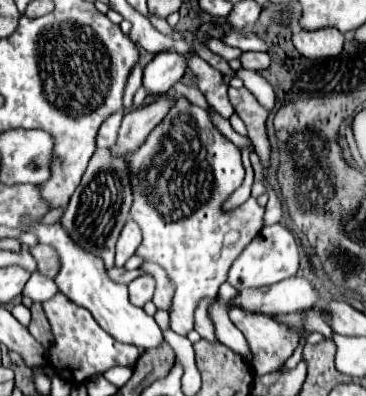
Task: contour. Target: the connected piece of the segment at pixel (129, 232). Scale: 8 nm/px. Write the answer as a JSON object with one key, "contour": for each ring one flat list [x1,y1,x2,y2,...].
{"contour":[[128,219,118,237,118,243,116,243,116,265,118,267,122,267,136,253,140,241,142,241,140,227,132,219]]}

